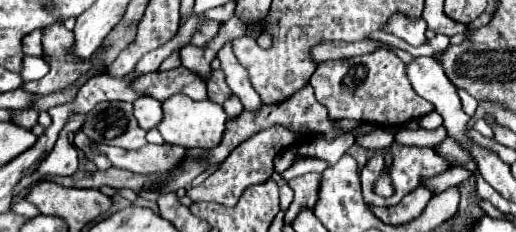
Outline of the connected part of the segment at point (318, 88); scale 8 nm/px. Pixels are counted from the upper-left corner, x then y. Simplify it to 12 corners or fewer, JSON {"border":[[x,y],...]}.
{"border":[[389,50],[321,62],[333,120],[395,128],[435,110]]}

